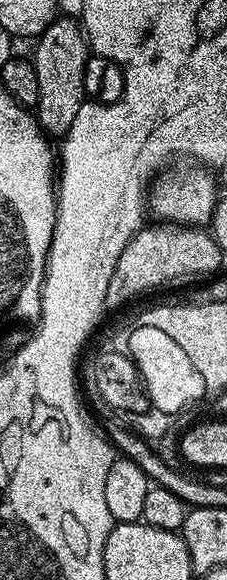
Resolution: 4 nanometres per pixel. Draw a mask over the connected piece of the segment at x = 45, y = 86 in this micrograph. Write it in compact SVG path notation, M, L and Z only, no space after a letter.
M56 17L55 21L49 24L49 28L45 28L45 32L39 35L34 46L35 55L33 55L33 61L37 72L37 96L39 97L37 117L39 126L42 128L43 133L48 136L54 136L54 134L62 136L69 132L73 120L77 117L77 108L81 108L81 104L85 101L83 93L85 72L83 69L89 57L89 47L82 25L76 19L74 22L71 18Z

